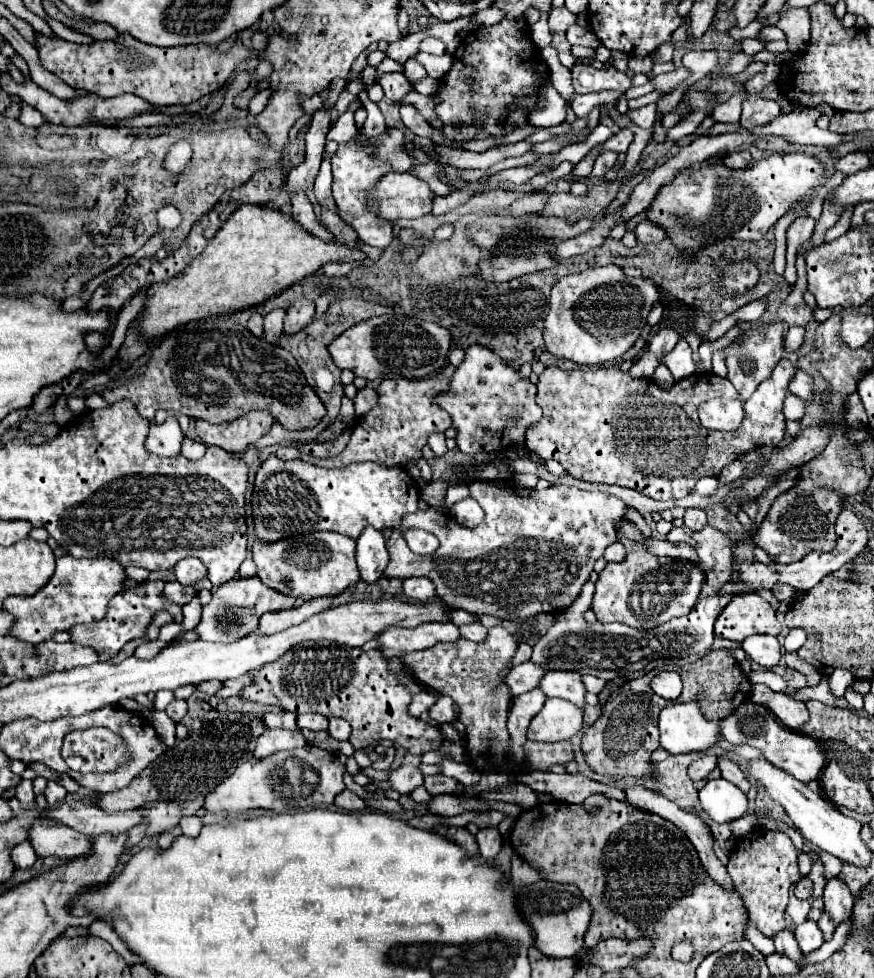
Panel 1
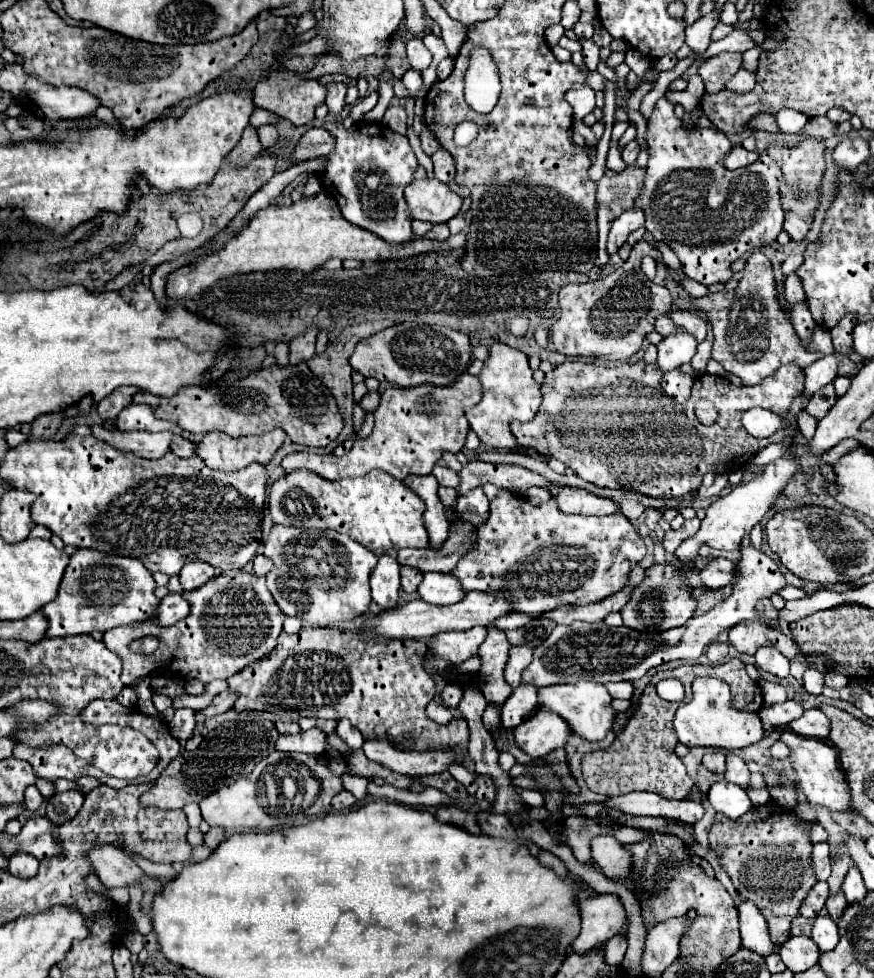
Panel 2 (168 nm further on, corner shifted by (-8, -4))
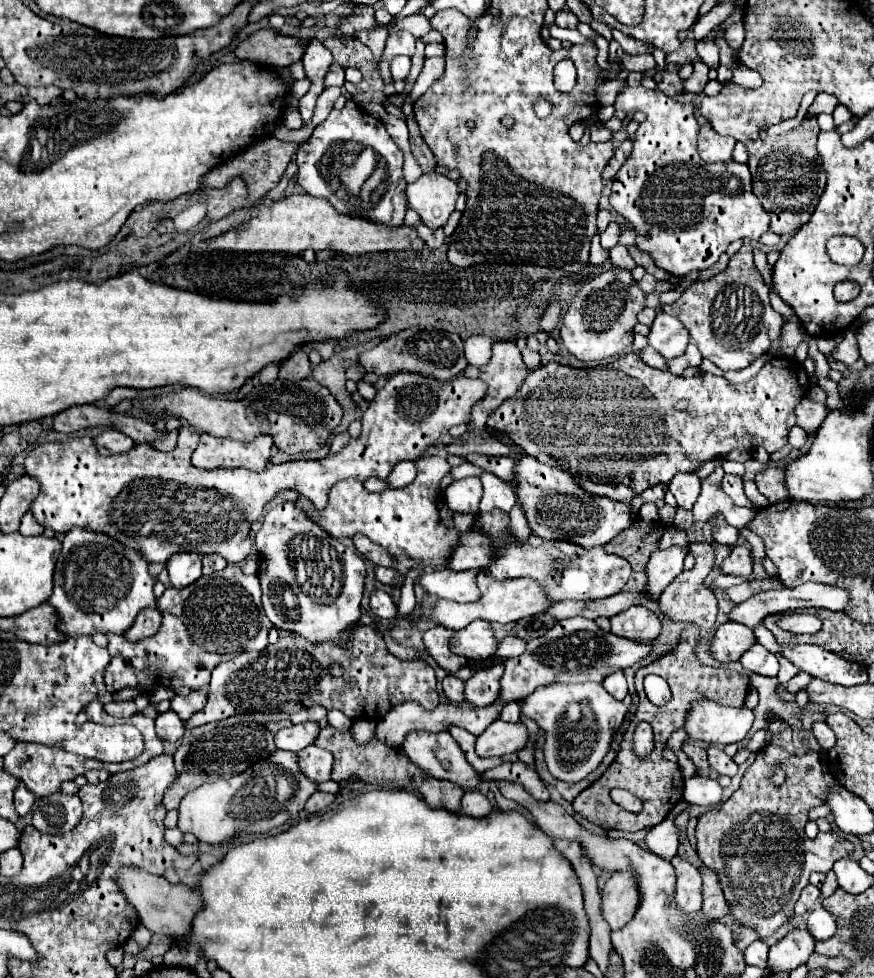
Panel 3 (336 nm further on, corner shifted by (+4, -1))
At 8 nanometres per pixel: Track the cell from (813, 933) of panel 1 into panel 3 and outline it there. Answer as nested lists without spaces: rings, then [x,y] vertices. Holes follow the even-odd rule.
[[[824,908],[812,910],[806,924],[808,924],[808,932],[810,932],[816,940],[828,940],[828,938],[834,936],[834,932],[836,932],[836,922],[834,922],[832,914],[826,912]]]

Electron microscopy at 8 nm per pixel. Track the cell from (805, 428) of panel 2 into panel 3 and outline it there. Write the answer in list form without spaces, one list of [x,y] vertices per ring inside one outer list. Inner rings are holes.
[[[794,426],[794,428],[790,428],[790,444],[792,444],[792,448],[800,450],[800,448],[804,446],[806,438],[808,438],[808,434],[806,434],[806,432],[804,432],[800,426]]]

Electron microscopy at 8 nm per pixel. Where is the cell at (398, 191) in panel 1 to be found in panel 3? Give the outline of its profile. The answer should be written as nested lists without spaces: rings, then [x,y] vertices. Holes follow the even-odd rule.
[[[436,172],[422,174],[406,188],[408,206],[416,210],[428,228],[440,228],[454,212],[458,184]]]

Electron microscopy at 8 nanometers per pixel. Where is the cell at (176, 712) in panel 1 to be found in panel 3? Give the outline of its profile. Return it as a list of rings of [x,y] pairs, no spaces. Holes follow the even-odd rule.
[[[168,710],[168,712],[162,712],[158,718],[156,718],[156,734],[162,738],[162,740],[168,740],[168,742],[176,742],[184,736],[184,722],[180,720],[180,716],[174,712],[174,710]]]

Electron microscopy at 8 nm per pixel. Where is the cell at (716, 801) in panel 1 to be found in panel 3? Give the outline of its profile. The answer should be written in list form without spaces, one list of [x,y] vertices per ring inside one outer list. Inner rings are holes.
[[[694,776],[684,782],[684,800],[690,804],[718,806],[722,804],[722,792],[724,788],[712,778]]]

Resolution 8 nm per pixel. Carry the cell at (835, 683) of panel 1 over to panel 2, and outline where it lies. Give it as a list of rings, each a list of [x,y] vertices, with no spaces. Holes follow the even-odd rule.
[[[826,673],[824,675],[824,687],[840,689],[840,687],[846,687],[846,685],[848,685],[848,679],[842,673]]]

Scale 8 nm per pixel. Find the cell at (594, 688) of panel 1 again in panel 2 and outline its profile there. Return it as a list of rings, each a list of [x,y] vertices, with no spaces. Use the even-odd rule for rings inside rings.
[[[620,681],[620,683],[608,683],[606,689],[614,699],[630,699],[634,693],[634,687],[630,681]]]

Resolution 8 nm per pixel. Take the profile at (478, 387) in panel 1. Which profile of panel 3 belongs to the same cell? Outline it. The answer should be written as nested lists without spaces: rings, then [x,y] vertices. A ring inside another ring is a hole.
[[[496,340],[492,344],[492,358],[480,368],[480,380],[486,382],[486,396],[474,404],[470,414],[470,430],[484,430],[490,412],[494,412],[506,398],[516,396],[522,380],[528,376],[528,368],[522,362],[522,354],[514,342]]]

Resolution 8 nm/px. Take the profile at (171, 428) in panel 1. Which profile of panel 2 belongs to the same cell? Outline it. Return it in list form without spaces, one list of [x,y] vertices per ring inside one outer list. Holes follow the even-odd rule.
[[[92,425],[92,435],[98,439],[104,439],[118,451],[132,453],[142,459],[160,459],[170,451],[170,441],[172,433],[170,431],[160,431],[160,433],[150,433],[150,431],[118,431],[118,429],[104,429],[102,425]]]

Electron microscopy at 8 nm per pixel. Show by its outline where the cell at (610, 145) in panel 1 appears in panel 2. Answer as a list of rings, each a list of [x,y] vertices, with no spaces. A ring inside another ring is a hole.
[[[634,139],[634,141],[630,141],[630,143],[622,149],[622,159],[630,165],[630,163],[634,163],[634,161],[636,161],[638,153],[640,153],[640,145],[638,145],[638,141]]]

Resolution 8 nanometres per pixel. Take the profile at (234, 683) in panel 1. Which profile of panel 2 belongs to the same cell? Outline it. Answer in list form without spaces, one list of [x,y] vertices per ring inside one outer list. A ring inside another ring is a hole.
[[[224,691],[224,693],[216,695],[214,701],[206,709],[200,709],[200,713],[204,713],[206,717],[214,717],[214,715],[228,711],[232,707],[232,703],[234,703],[234,695],[230,695],[230,691]]]

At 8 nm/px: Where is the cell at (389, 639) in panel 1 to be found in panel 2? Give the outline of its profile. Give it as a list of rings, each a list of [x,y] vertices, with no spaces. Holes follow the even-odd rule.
[[[472,627],[468,631],[440,633],[428,641],[428,651],[450,663],[464,663],[478,653],[478,647],[486,639],[486,627]]]

